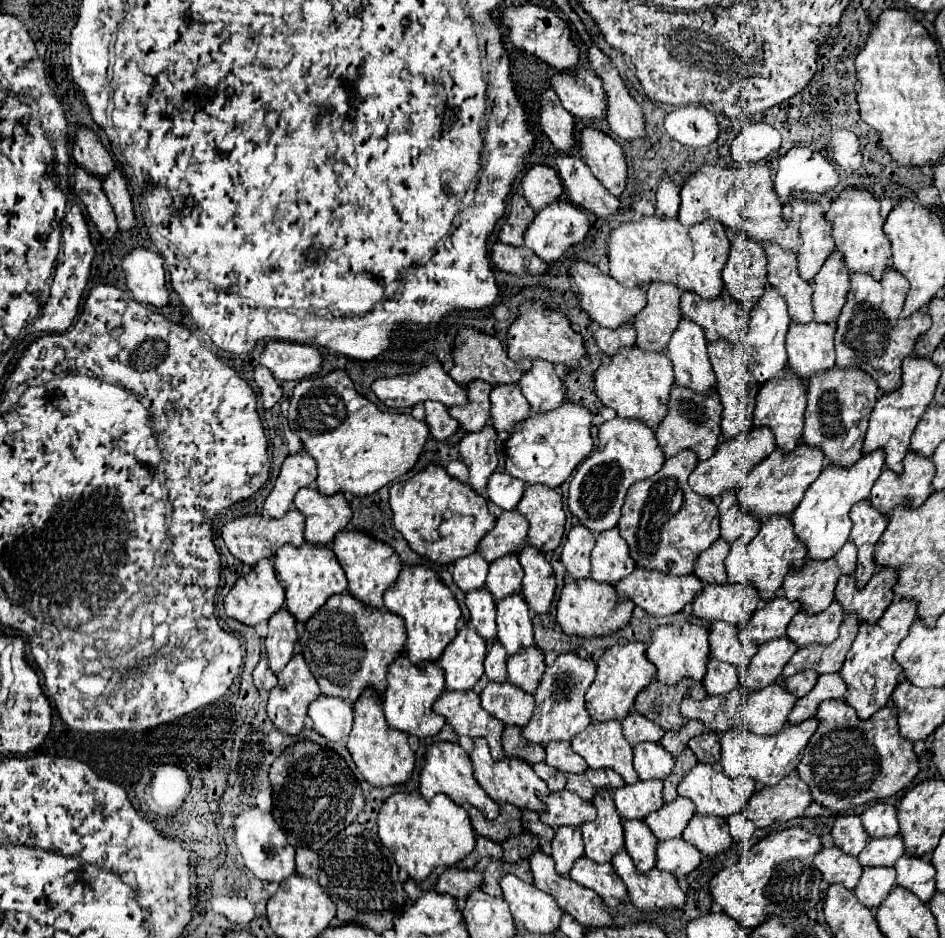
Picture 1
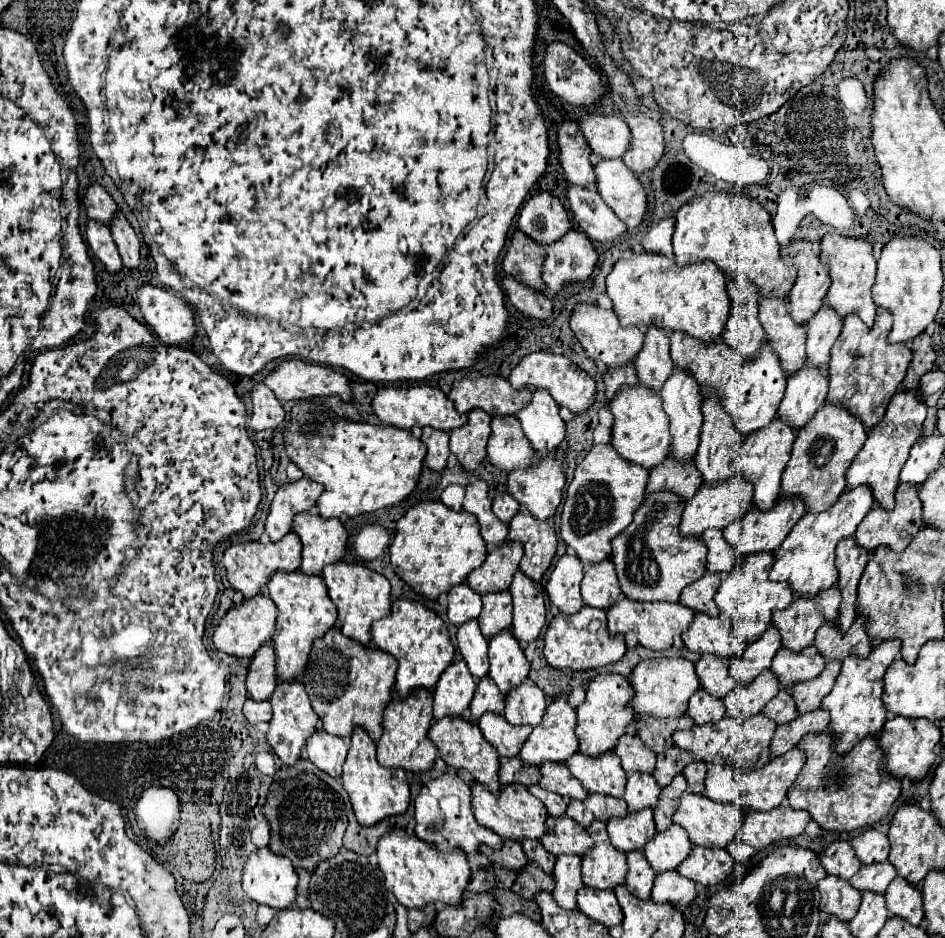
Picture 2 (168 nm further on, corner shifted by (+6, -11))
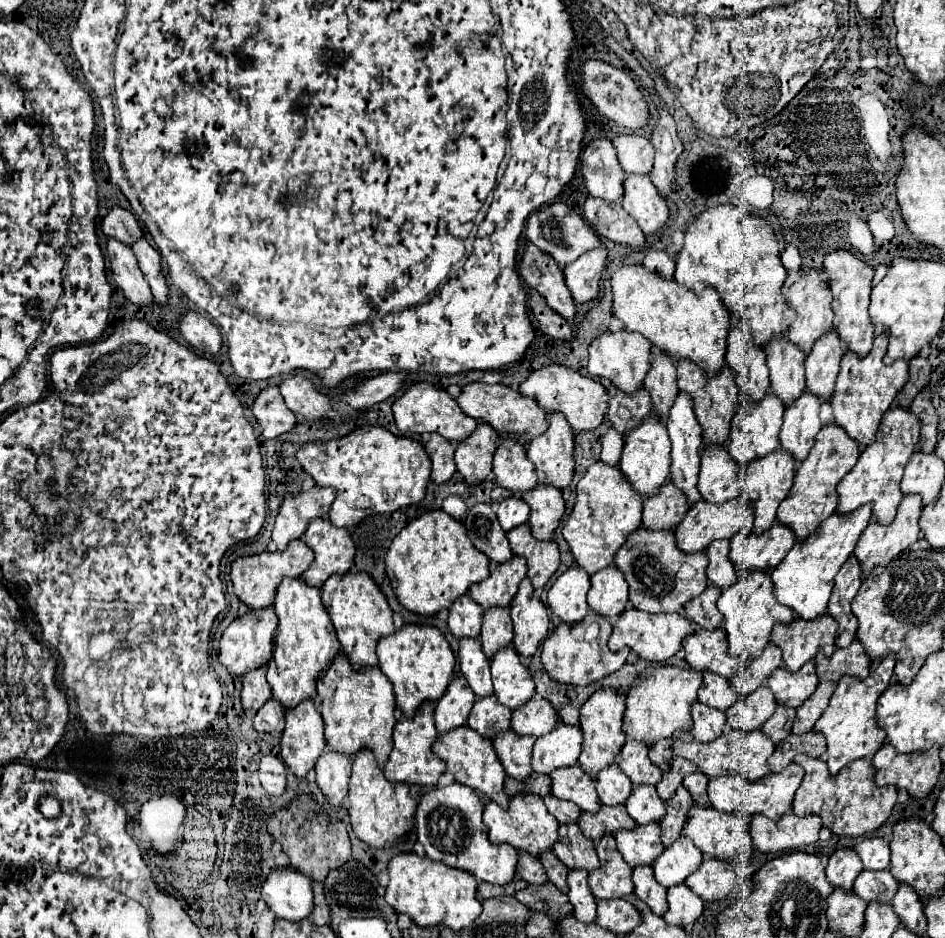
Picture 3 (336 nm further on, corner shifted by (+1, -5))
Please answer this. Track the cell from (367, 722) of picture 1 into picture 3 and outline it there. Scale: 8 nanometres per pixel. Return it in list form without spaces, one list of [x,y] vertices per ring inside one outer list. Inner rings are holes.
[[[361,749],[353,757],[353,775],[349,781],[347,811],[353,833],[363,843],[367,843],[373,849],[387,849],[401,843],[413,829],[415,809],[417,801],[409,797],[409,787],[405,783],[401,785],[389,783],[369,749]]]

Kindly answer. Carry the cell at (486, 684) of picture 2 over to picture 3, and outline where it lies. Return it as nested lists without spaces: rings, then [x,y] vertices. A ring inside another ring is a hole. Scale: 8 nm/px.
[[[485,697],[485,699],[477,699],[467,725],[471,729],[475,729],[477,733],[481,733],[487,739],[495,739],[497,733],[505,733],[511,731],[511,713],[505,705],[499,705],[497,697]]]

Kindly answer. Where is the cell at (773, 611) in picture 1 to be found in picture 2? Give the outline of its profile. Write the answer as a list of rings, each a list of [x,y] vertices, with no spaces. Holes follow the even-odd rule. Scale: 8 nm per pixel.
[[[770,625],[768,631],[756,643],[750,643],[744,655],[734,657],[730,661],[730,673],[738,685],[748,685],[756,675],[770,667],[776,651],[780,649],[780,635],[776,635],[776,627]]]

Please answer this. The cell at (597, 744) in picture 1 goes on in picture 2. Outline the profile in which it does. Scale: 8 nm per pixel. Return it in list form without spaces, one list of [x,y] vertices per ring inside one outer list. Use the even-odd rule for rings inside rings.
[[[576,751],[572,759],[566,759],[566,767],[588,793],[604,793],[612,797],[624,795],[626,771],[620,767],[620,759],[616,759],[614,751],[594,757],[586,757],[584,753]]]

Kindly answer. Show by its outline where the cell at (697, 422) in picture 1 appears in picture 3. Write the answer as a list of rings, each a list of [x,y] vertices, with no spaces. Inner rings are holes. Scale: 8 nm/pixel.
[[[665,483],[659,495],[643,503],[643,527],[649,531],[675,531],[687,509],[685,495],[671,483]]]

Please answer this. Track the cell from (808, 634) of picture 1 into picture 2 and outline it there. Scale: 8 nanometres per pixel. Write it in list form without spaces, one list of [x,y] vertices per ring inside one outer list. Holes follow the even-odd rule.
[[[784,647],[776,653],[776,659],[772,661],[770,671],[778,675],[780,683],[784,687],[798,683],[798,681],[808,681],[816,675],[822,673],[826,665],[826,659],[822,655],[816,655],[816,647],[808,647],[800,651],[800,655],[792,655],[792,651],[784,651]]]

